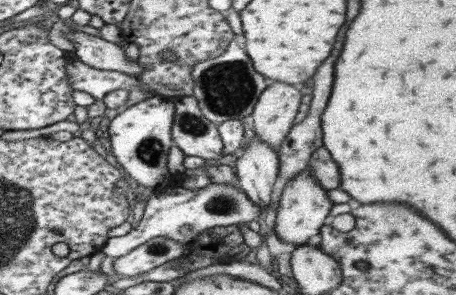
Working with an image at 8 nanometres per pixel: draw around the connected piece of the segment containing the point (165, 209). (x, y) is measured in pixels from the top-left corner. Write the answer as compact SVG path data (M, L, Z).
M210 183L199 190L187 190L180 186L169 187L152 193L144 202L141 219L133 229L125 235L116 238L107 238L103 250L113 260L128 254L138 245L148 242L149 239L159 236L171 241L178 241L187 248L192 240L202 231L213 227L235 226L253 221L258 213L263 213L240 188L235 189L225 183Z

